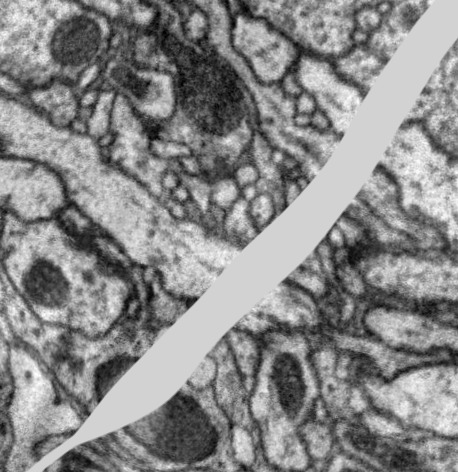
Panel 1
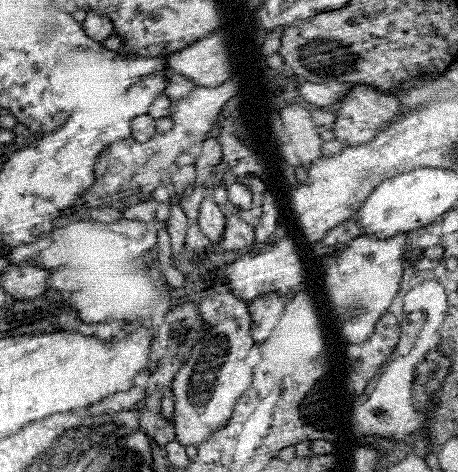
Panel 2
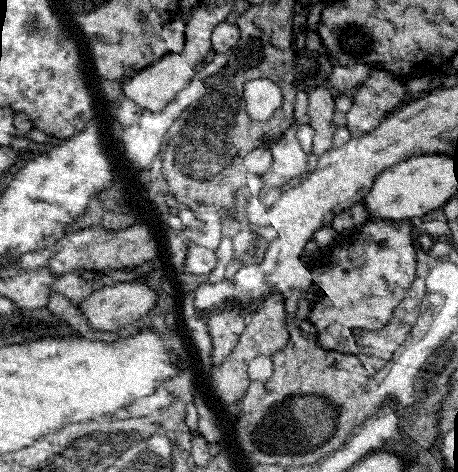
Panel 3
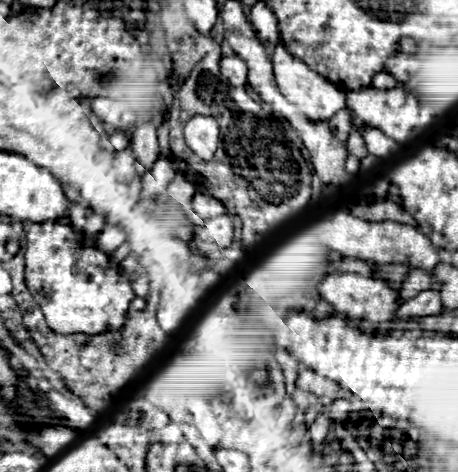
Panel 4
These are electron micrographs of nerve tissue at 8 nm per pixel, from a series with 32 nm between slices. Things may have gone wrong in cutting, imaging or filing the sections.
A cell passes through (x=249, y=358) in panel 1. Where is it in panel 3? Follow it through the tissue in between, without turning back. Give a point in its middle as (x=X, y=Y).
(x=225, y=330)

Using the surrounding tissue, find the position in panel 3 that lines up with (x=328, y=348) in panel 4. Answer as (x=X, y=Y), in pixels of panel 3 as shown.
(x=158, y=351)

